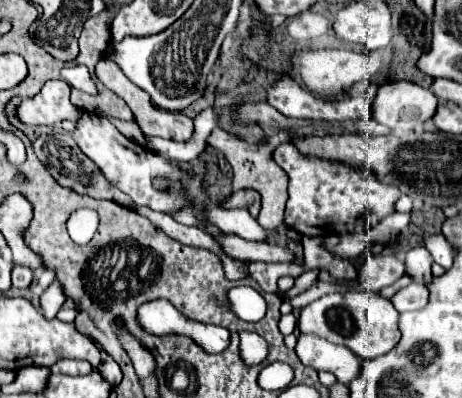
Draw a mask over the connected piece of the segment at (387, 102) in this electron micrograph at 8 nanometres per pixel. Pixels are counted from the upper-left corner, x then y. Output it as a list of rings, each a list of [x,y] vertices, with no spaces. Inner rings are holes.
[[[410,80],[386,82],[380,86],[374,102],[374,120],[402,132],[410,122],[426,122],[434,116],[438,98],[430,88]]]

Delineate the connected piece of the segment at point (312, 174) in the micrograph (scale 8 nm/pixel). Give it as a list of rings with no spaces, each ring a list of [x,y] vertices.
[[[286,142],[280,144],[273,152],[274,161],[288,174],[288,200],[284,210],[284,224],[298,234],[304,236],[330,236],[340,232],[358,232],[360,228],[370,228],[378,224],[382,218],[392,214],[396,200],[400,198],[400,190],[396,186],[380,182],[370,168],[352,168],[344,162],[330,162],[326,158],[310,158]]]

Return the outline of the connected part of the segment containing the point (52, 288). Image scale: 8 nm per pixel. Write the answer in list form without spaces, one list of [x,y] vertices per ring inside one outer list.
[[[52,282],[40,296],[40,304],[42,304],[42,312],[46,318],[54,318],[56,312],[62,308],[64,304],[64,290],[60,288],[60,282]]]

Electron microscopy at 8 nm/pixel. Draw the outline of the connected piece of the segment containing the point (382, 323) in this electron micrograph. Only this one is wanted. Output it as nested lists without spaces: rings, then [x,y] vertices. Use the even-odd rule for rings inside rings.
[[[350,290],[344,294],[326,294],[308,304],[300,312],[298,330],[312,332],[334,344],[348,346],[362,360],[372,360],[376,356],[390,352],[398,344],[400,340],[398,316],[400,316],[398,310],[392,306],[388,298],[364,290]]]

